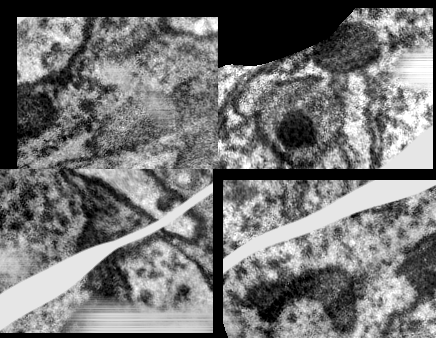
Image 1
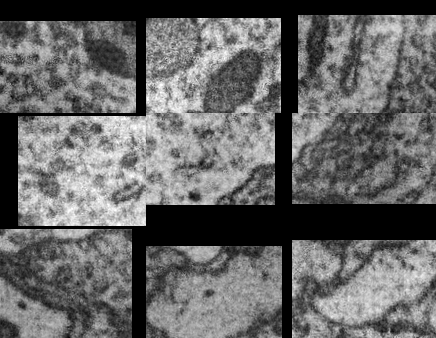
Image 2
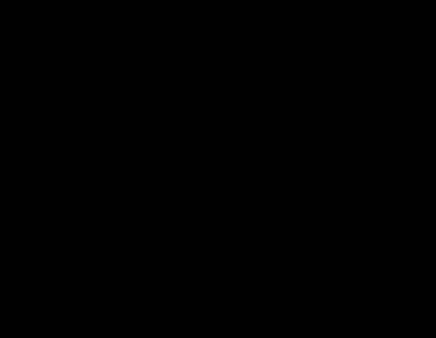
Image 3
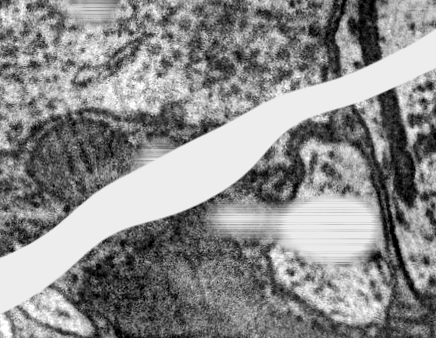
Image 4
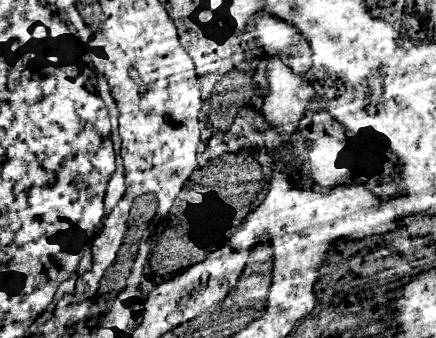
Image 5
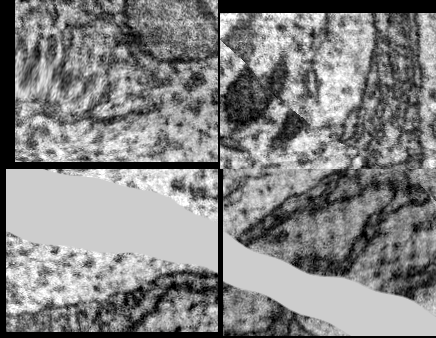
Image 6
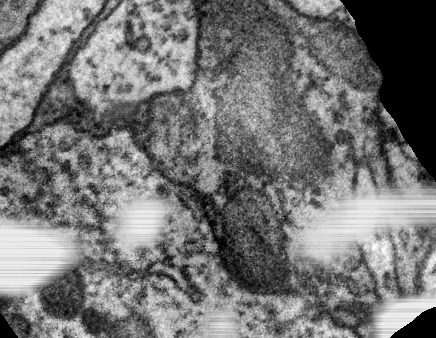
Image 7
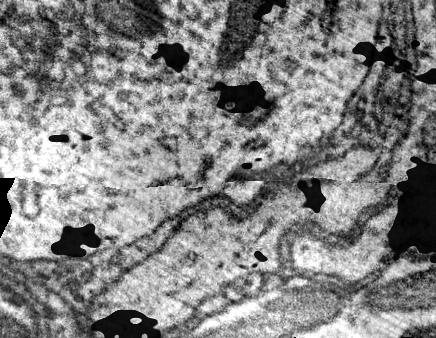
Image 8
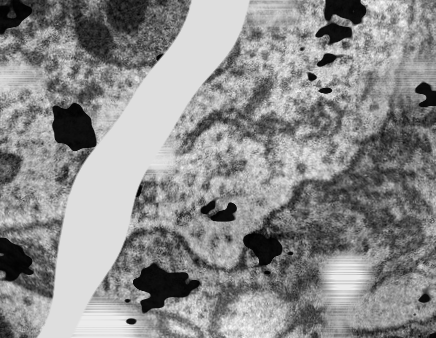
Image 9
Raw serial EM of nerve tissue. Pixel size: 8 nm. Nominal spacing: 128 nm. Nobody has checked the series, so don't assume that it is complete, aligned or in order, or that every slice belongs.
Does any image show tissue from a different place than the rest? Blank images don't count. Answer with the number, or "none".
5

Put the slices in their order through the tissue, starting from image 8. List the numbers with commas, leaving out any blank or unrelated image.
8, 6, 2, 9, 1, 7, 4

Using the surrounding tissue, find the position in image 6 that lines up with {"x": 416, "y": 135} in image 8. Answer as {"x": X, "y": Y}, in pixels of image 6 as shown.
{"x": 421, "y": 140}

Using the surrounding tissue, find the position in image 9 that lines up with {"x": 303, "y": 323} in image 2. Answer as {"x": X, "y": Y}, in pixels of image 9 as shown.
{"x": 312, "y": 333}

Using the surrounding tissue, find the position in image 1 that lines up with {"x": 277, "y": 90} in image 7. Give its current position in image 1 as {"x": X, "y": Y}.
{"x": 151, "y": 130}

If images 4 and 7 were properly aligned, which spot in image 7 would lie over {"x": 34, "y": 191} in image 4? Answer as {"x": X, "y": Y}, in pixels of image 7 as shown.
{"x": 310, "y": 281}

